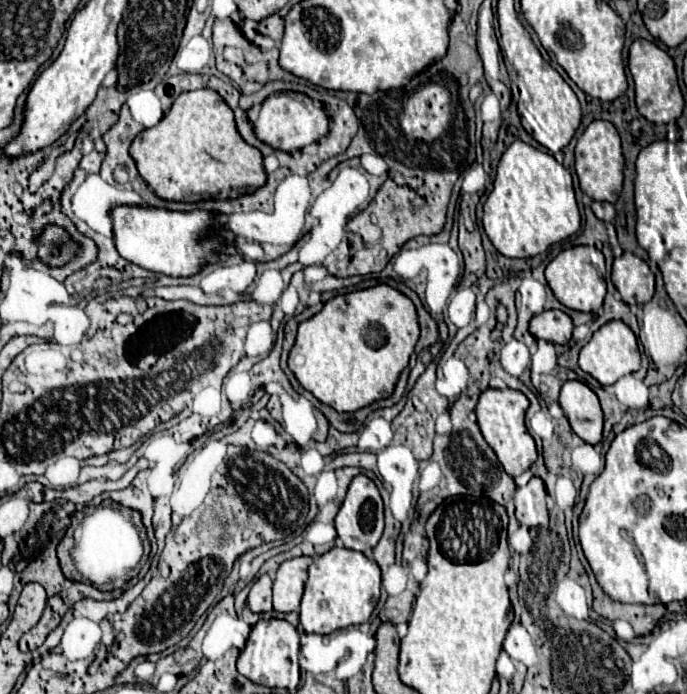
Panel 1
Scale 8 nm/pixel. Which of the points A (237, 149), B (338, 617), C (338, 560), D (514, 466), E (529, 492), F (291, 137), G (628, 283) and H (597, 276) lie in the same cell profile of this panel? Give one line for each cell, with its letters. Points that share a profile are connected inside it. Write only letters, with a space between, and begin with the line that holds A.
A
B C
D
E
F
G
H

